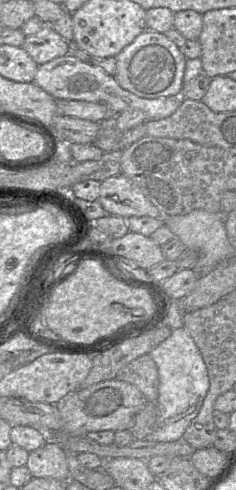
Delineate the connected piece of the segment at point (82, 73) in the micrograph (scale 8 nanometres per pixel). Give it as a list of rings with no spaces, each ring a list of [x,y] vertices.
[[[67,54],[39,65],[33,82],[55,99],[103,103],[114,115],[128,109],[139,109],[145,113],[147,120],[159,120],[172,115],[184,99],[181,96],[153,99],[139,97],[122,88],[115,77],[107,74],[102,68]]]

